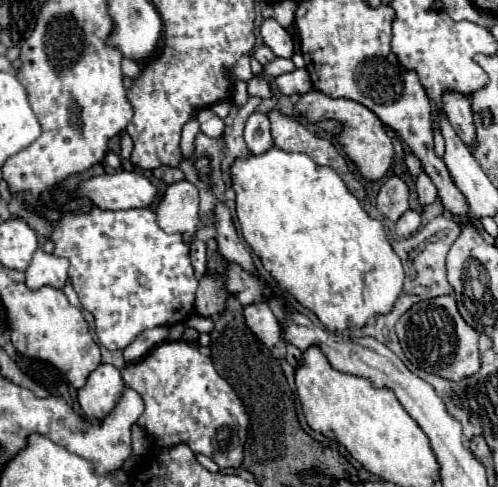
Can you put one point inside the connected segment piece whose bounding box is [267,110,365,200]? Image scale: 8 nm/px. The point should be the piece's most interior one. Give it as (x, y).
(289, 135)

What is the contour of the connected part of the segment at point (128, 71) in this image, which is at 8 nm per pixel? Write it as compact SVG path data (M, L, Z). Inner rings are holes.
M123 58L121 62L121 69L123 75L127 76L129 80L137 80L137 78L139 78L139 74L141 74L141 70L139 70L139 64L126 58Z

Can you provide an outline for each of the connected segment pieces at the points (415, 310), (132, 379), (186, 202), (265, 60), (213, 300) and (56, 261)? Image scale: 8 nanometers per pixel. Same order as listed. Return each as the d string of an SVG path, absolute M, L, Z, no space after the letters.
M439 296L417 302L399 318L399 322L395 324L395 332L407 360L415 368L421 368L429 374L457 382L473 376L481 368L477 350L479 334L461 318L453 296Z
M183 340L163 342L143 360L127 364L123 380L145 402L145 412L137 424L151 436L155 446L185 442L195 454L213 458L221 468L237 468L241 464L249 426L247 410L231 384L217 374L211 358L201 354L197 346Z
M187 180L171 184L157 206L157 222L167 234L181 232L191 242L201 226L197 186Z
M259 46L259 48L255 48L253 50L253 56L255 56L255 60L261 64L261 66L265 66L265 64L269 64L271 60L275 60L275 54L273 54L273 50L269 48L269 46Z
M207 272L201 280L199 280L199 288L197 288L197 296L195 296L195 312L199 316L217 316L225 310L225 300L227 300L227 288L225 288L225 280L221 274L215 272Z
M37 250L31 266L25 270L25 284L29 290L39 290L43 286L61 290L67 282L67 268L69 262L65 258L55 258L53 254Z

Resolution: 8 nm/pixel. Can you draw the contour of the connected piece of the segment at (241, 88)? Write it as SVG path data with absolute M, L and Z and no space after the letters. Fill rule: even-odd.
M237 82L237 84L235 84L235 92L233 92L233 104L241 108L241 106L247 102L247 98L249 98L249 94L247 94L247 84L245 84L245 82Z

